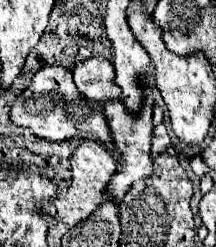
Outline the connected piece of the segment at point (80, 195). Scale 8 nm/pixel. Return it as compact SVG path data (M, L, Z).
M81 141L79 149L71 157L71 171L73 171L73 181L71 181L71 187L69 187L69 193L63 199L43 207L45 215L51 215L51 217L63 221L69 227L73 227L79 221L87 219L103 203L105 189L107 189L111 177L117 171L117 161L115 161L113 153L107 151L101 143L97 143L97 141Z

